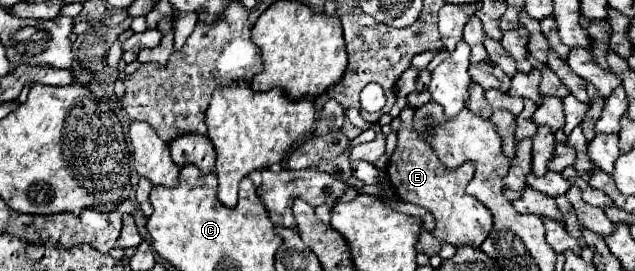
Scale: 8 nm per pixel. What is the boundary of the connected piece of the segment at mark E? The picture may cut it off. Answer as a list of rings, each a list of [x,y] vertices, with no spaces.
[[[405,107],[399,115],[401,117],[399,141],[397,141],[395,153],[389,159],[387,175],[389,175],[391,187],[403,201],[425,207],[435,217],[437,227],[431,233],[429,231],[421,233],[421,237],[417,241],[417,253],[437,255],[441,245],[445,245],[445,243],[449,243],[453,247],[463,247],[463,245],[479,247],[491,231],[493,217],[483,203],[479,203],[477,199],[473,199],[471,195],[465,193],[467,183],[475,175],[475,165],[463,163],[459,169],[443,167],[443,163],[433,153],[431,145],[425,139],[421,139],[421,135],[413,129],[413,115],[415,115],[415,111],[411,107]]]

